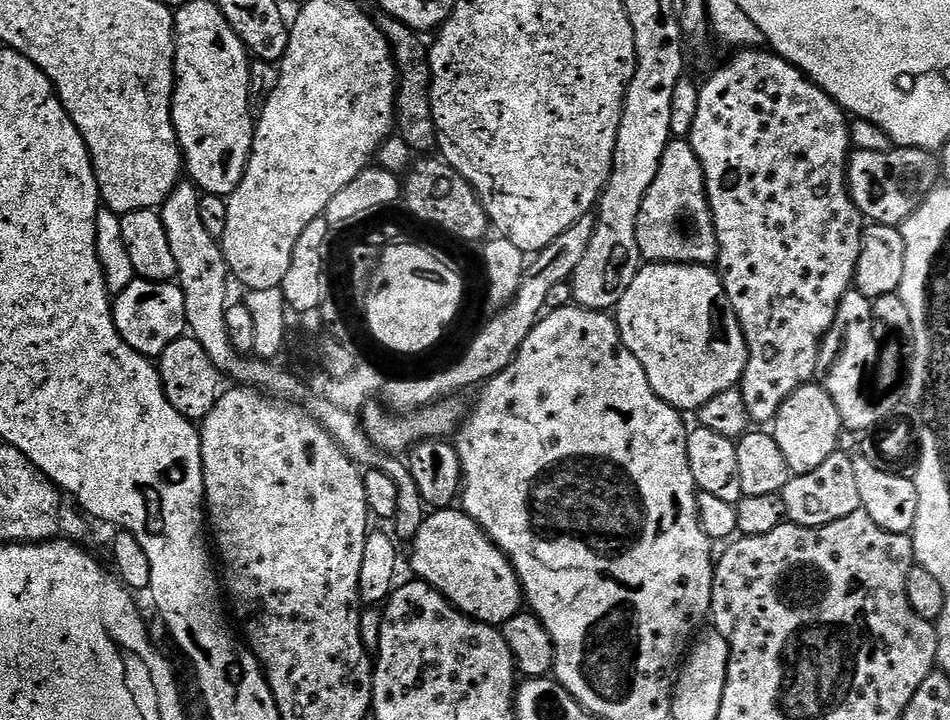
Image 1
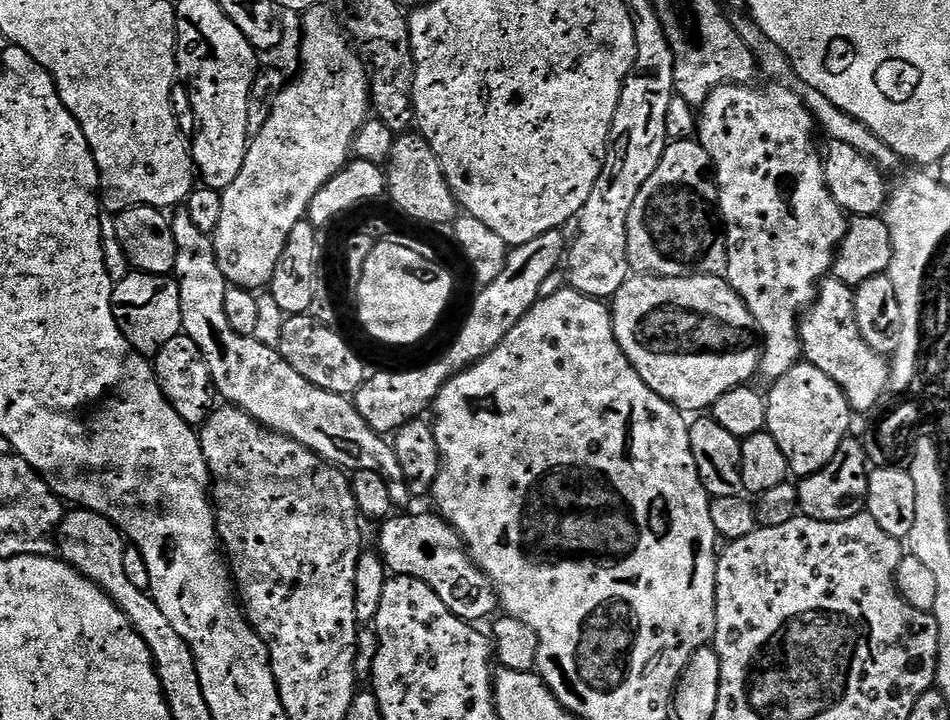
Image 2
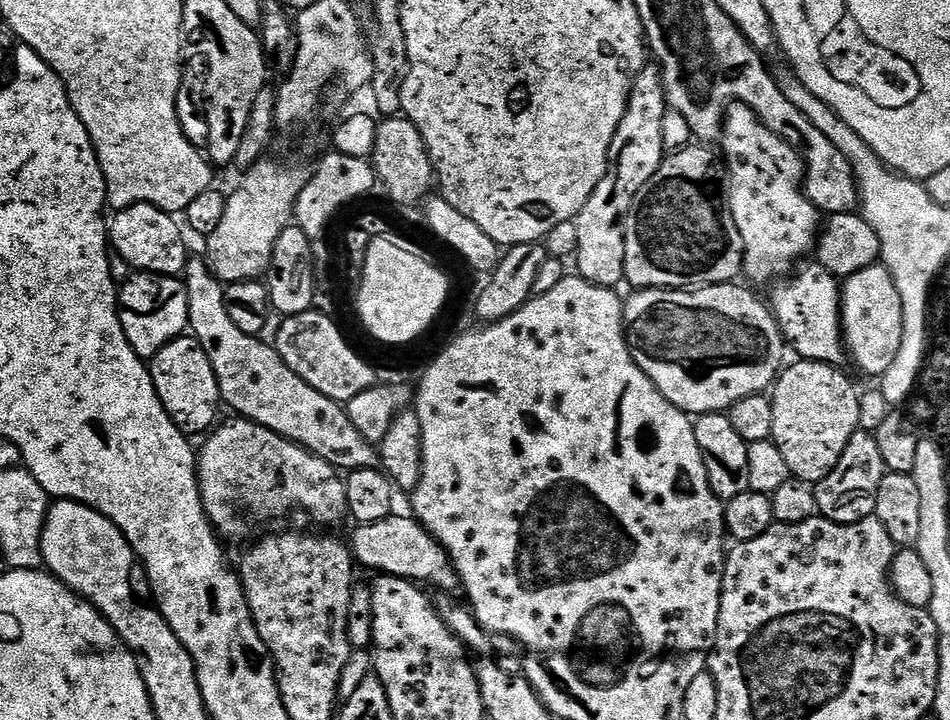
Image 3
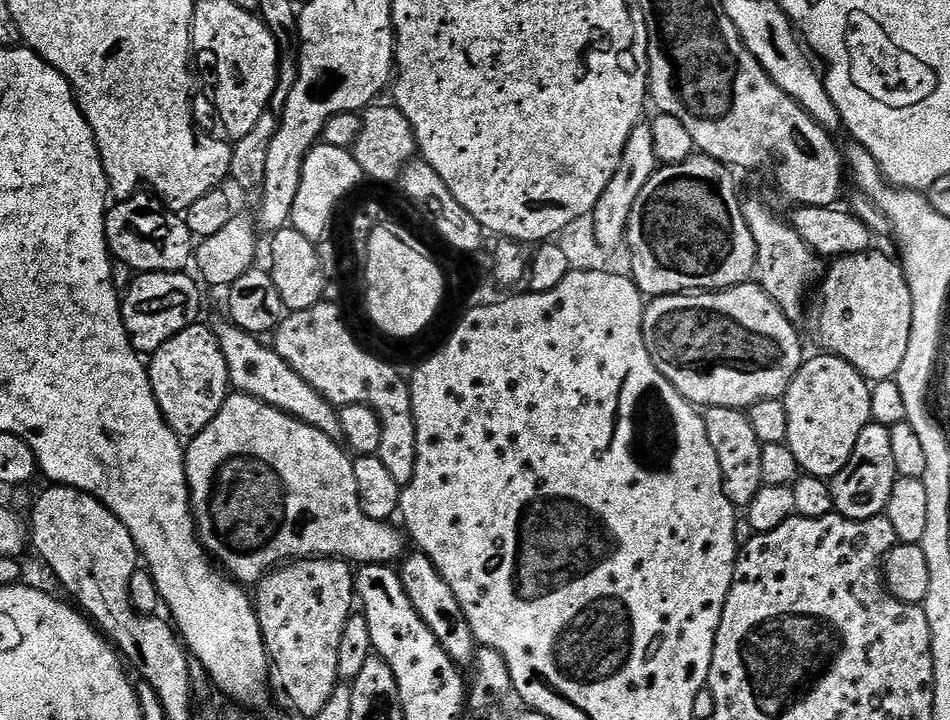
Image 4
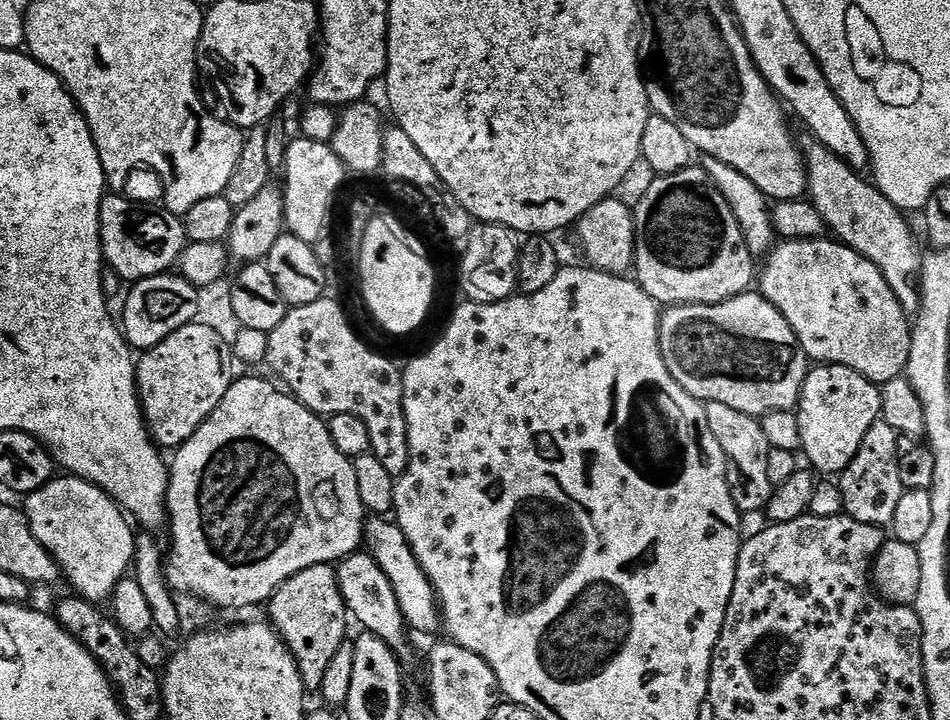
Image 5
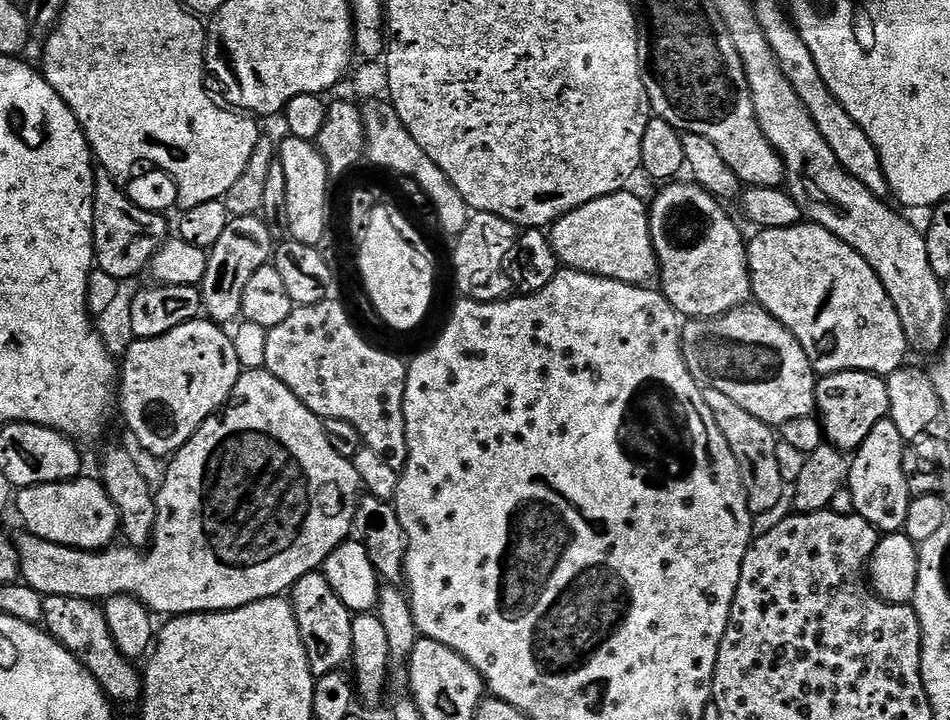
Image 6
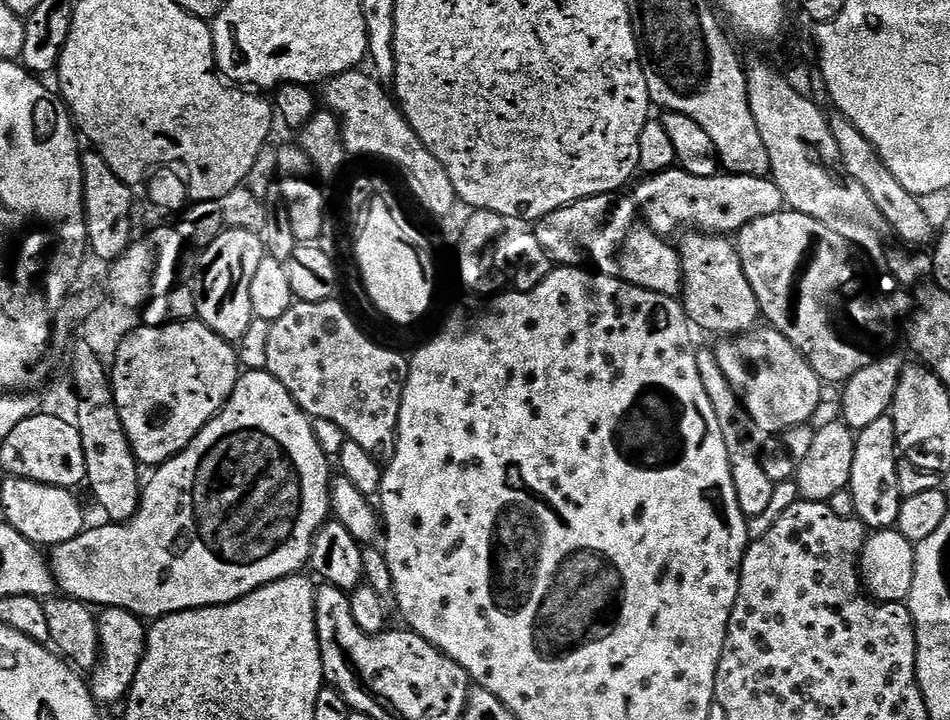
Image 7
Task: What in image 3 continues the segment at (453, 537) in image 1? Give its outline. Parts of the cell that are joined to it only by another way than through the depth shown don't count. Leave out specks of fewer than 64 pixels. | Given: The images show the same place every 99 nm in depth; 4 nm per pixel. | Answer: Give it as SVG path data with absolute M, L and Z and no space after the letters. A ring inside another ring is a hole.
M393 514L379 520L377 524L362 524L350 539L350 547L357 565L365 564L373 568L373 573L386 576L401 576L404 580L433 584L445 593L452 594L461 587L459 576L452 567L448 552L434 537L411 515Z

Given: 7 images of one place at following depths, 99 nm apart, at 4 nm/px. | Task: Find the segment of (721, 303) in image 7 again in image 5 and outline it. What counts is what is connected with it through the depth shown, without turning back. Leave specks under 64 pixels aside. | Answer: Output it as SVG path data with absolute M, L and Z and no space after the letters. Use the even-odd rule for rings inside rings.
M689 166L669 176L657 175L644 197L634 204L636 217L636 258L634 279L650 298L661 306L674 304L717 304L749 291L754 284L754 253L746 244L742 226L722 198L718 186L704 173L703 167Z

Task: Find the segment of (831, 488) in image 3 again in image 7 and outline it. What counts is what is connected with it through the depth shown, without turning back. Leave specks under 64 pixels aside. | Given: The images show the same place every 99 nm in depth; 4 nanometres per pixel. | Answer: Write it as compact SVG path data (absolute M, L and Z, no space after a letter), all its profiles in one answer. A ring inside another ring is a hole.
M891 415L878 418L878 422L870 422L870 426L859 429L856 436L850 491L856 507L855 519L860 520L864 524L865 529L892 530L896 528L902 503L902 468L896 465L896 446L898 447L898 437Z

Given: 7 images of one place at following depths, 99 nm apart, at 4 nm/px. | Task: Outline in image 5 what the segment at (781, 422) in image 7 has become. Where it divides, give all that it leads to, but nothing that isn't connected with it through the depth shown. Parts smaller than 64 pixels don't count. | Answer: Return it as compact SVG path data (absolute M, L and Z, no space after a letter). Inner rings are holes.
M756 290L743 292L741 296L735 296L717 304L674 304L665 307L660 318L660 353L666 362L666 368L670 370L670 374L674 374L674 382L678 382L678 386L682 386L686 394L701 402L723 402L733 410L742 410L742 414L750 414L757 418L763 418L768 412L793 411L800 403L802 386L810 371L808 356L802 350L790 322L786 322L784 315Z

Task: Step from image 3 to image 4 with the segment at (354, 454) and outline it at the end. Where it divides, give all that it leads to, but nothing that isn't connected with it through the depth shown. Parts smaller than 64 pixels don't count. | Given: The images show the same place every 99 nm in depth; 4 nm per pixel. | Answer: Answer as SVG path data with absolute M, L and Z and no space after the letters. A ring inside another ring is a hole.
M225 322L215 329L222 354L226 358L229 385L241 396L253 396L318 429L322 434L333 438L340 436L340 418L337 409L325 400L318 390L314 390L298 375L279 354L275 347L263 344L263 339L249 332L244 332L231 322Z

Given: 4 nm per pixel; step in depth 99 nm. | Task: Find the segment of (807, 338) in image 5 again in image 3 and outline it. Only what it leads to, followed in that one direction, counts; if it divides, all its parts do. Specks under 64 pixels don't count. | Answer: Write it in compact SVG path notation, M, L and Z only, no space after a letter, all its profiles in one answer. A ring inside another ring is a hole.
M883 263L871 264L866 270L847 277L840 294L840 322L844 325L844 346L850 360L864 372L883 373L894 366L902 346L902 294Z

